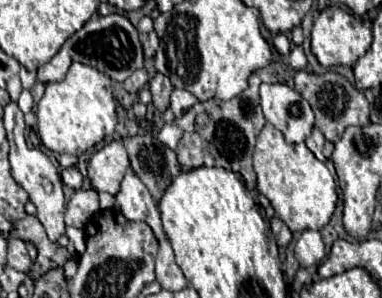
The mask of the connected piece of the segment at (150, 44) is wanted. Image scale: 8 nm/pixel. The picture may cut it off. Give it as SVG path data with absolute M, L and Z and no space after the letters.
M153 30L147 34L141 34L140 40L145 59L147 59L147 61L151 61L151 59L153 59L153 55L155 55L155 51L157 51L157 45L160 43L158 35L155 35L155 31Z

